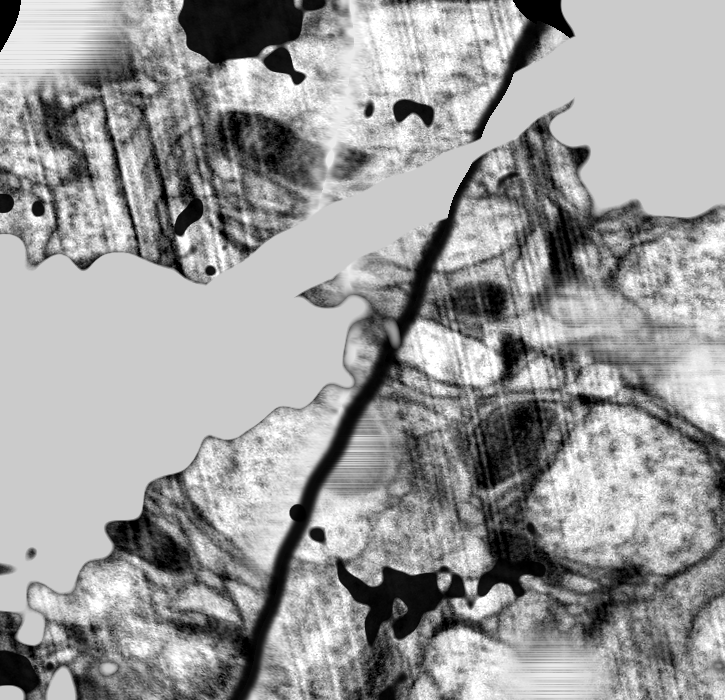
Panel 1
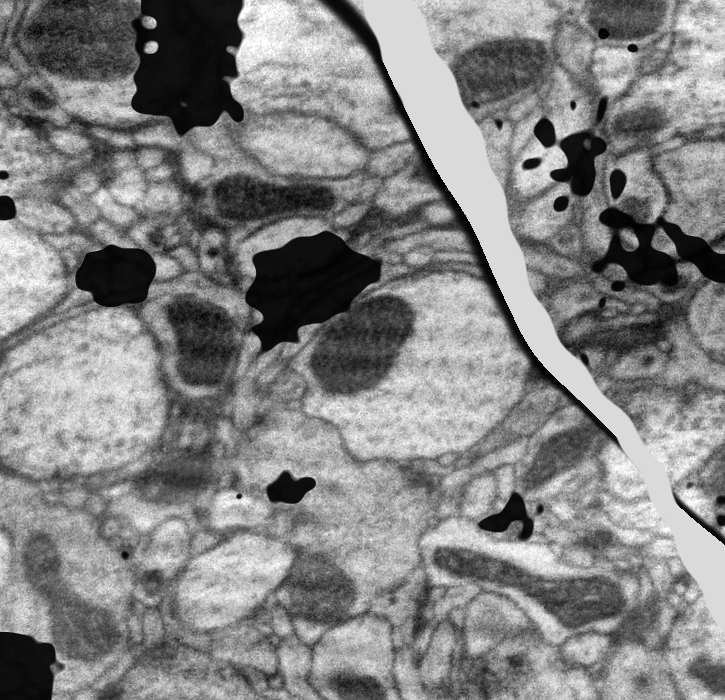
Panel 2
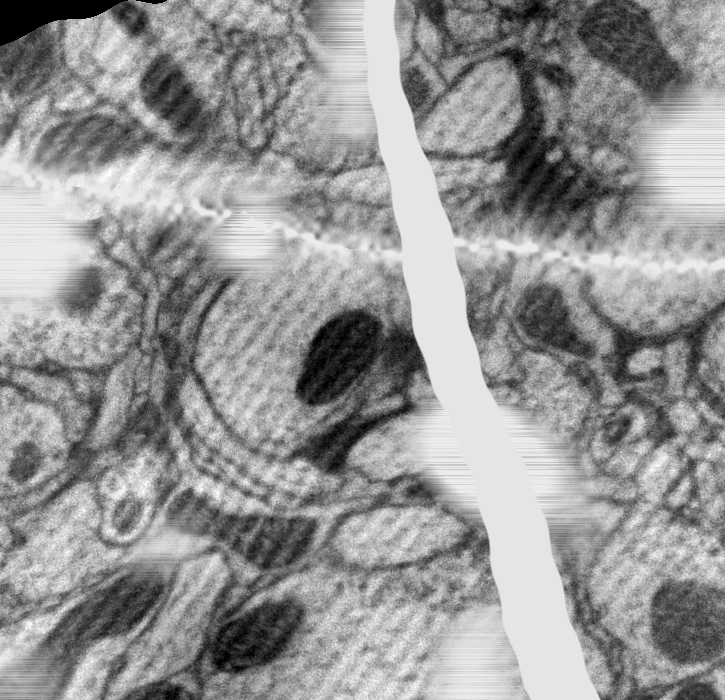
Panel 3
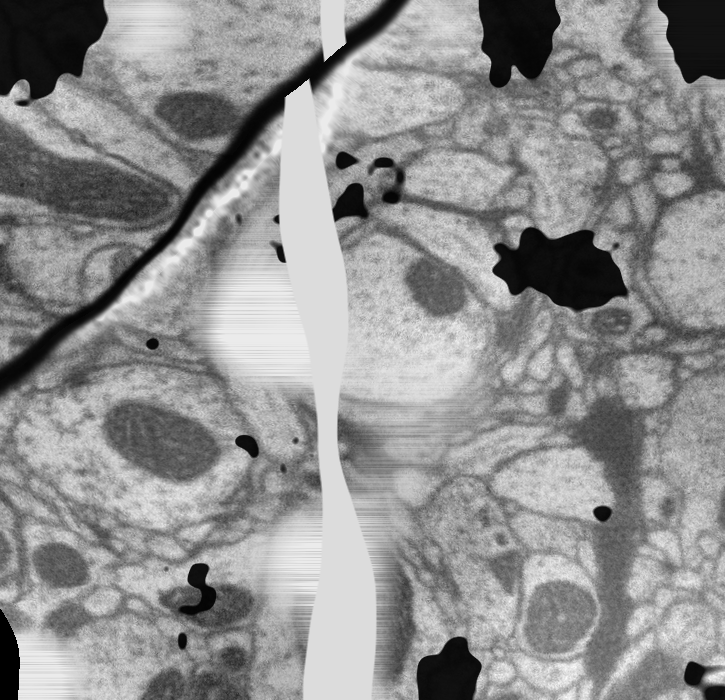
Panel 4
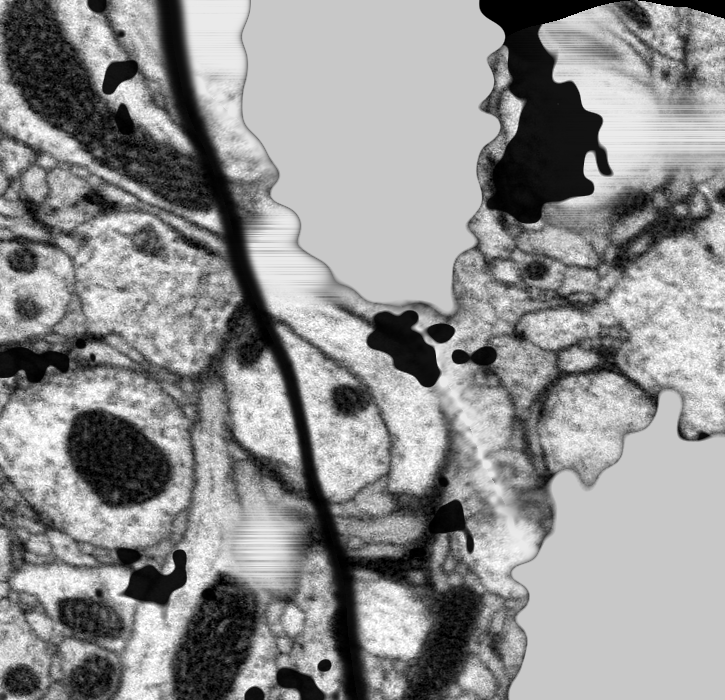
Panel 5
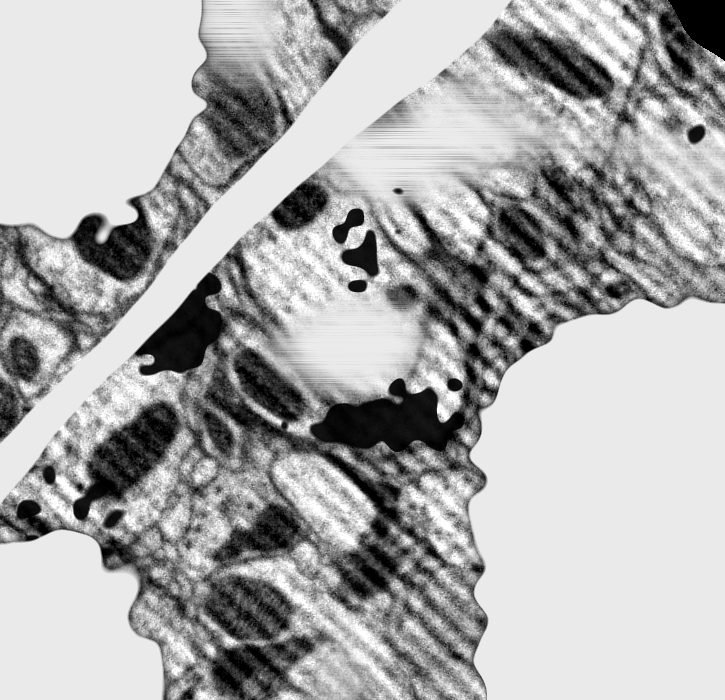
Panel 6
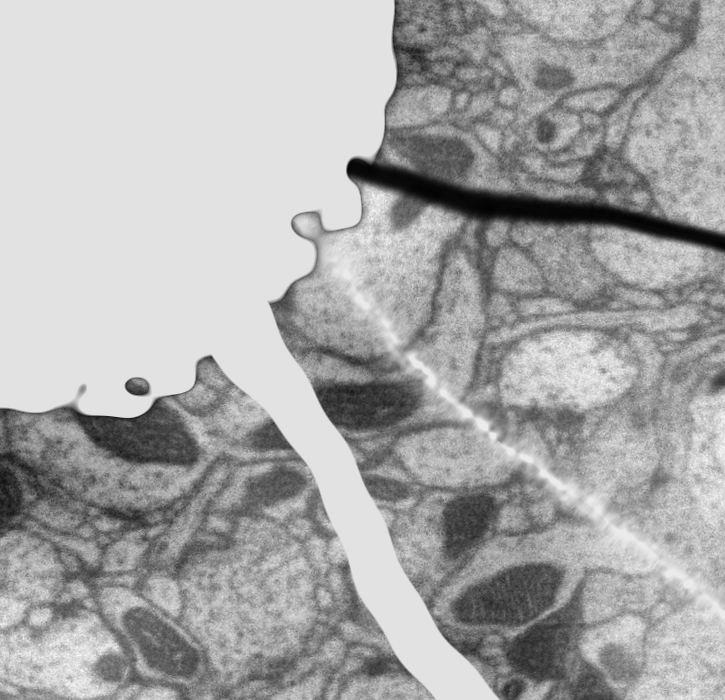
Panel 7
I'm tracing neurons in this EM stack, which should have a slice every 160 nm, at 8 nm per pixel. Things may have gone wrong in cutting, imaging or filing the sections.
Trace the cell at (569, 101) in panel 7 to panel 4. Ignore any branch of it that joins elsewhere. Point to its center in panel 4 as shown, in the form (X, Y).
(606, 86)

